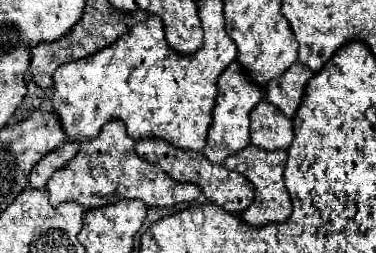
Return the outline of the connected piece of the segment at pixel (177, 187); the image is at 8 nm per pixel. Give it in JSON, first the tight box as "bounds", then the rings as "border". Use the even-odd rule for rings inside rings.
{"bounds":[46,119,200,209],"border":[[[120,119],[108,121],[96,139],[84,141],[80,151],[64,169],[56,169],[46,183],[50,203],[76,201],[86,209],[116,203],[120,199],[142,199],[148,207],[172,207],[178,203],[192,203],[200,195],[200,187],[192,183],[172,181],[160,167],[136,157],[134,141],[126,133],[126,125]]]}

